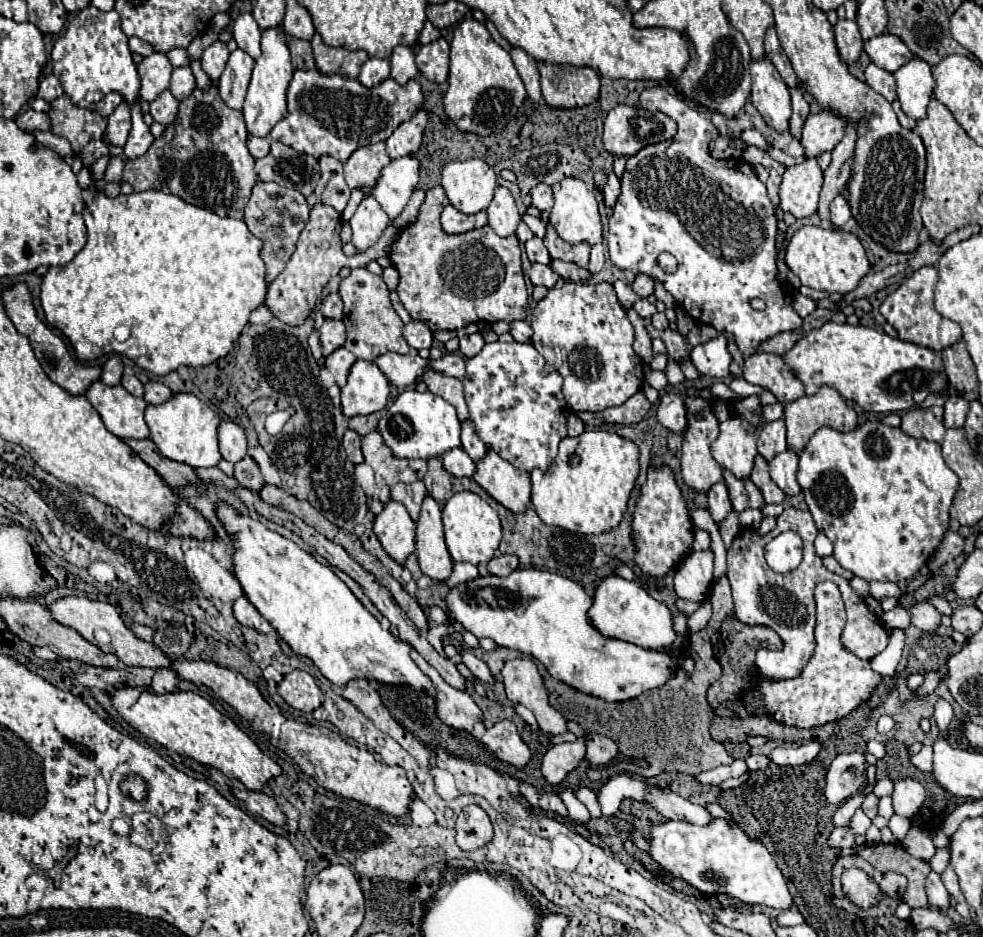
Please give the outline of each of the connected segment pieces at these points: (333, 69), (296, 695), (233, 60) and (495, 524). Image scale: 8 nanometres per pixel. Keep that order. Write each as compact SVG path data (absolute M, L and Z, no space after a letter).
M316 32L312 38L314 58L318 70L324 74L348 74L350 78L356 78L362 64L368 60L368 54L364 50L348 50L344 46L326 46Z
M292 670L278 684L278 694L296 710L314 712L324 702L324 694L316 680L302 670Z
M236 48L230 54L226 68L218 80L220 96L230 108L242 110L244 96L246 96L248 82L250 82L250 74L252 74L252 66L254 66L254 58L250 54L246 54L244 50Z
M472 492L454 494L442 508L442 522L444 522L446 546L454 560L478 566L488 564L494 558L494 552L498 550L498 544L502 540L502 526L498 514L482 498L476 498L476 494Z

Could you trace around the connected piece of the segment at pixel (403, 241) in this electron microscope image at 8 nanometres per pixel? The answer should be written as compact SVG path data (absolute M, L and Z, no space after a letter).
M432 186L426 190L426 198L420 206L420 214L416 222L408 224L404 230L398 232L398 238L390 246L390 262L400 272L400 284L396 288L400 302L408 310L414 320L426 322L432 332L438 330L460 330L466 324L478 322L514 322L524 320L528 310L528 292L522 278L520 266L520 242L516 234L508 238L500 238L488 224L480 230L470 230L464 234L444 234L440 226L440 210L446 204L446 194L442 186Z

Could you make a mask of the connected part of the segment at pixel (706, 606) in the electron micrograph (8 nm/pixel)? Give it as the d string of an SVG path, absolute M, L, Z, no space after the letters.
M706 600L706 602L702 602L702 606L690 616L690 620L688 620L688 630L690 630L690 632L696 632L696 630L704 628L706 622L710 620L710 616L712 616L712 608L710 608L710 602Z

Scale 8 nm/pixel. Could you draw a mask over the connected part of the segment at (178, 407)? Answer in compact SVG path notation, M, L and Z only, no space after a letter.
M192 392L172 394L172 398L168 398L162 404L148 404L146 422L150 428L150 440L158 446L158 450L166 458L184 462L188 466L204 466L204 468L216 466L222 460L216 438L216 428L220 420L212 412L212 408L206 406L200 398L196 398Z

